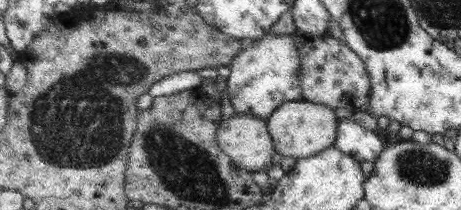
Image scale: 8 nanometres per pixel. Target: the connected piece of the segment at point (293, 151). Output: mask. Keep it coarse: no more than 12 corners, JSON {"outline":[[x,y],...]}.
{"outline":[[287,101],[267,120],[276,152],[309,158],[334,147],[329,105]]}

